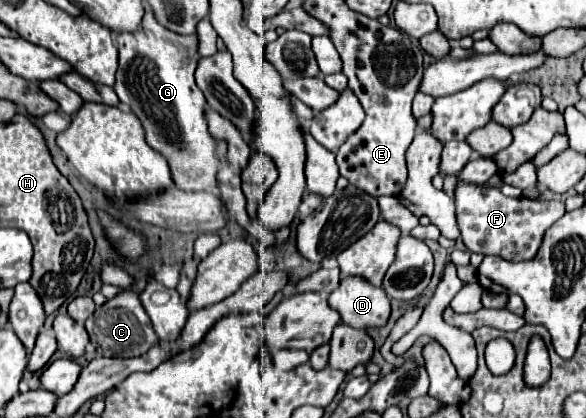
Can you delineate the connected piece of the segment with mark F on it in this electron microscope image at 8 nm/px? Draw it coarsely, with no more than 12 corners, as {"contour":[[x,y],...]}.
{"contour":[[456,183],[470,253],[528,261],[566,207]]}

